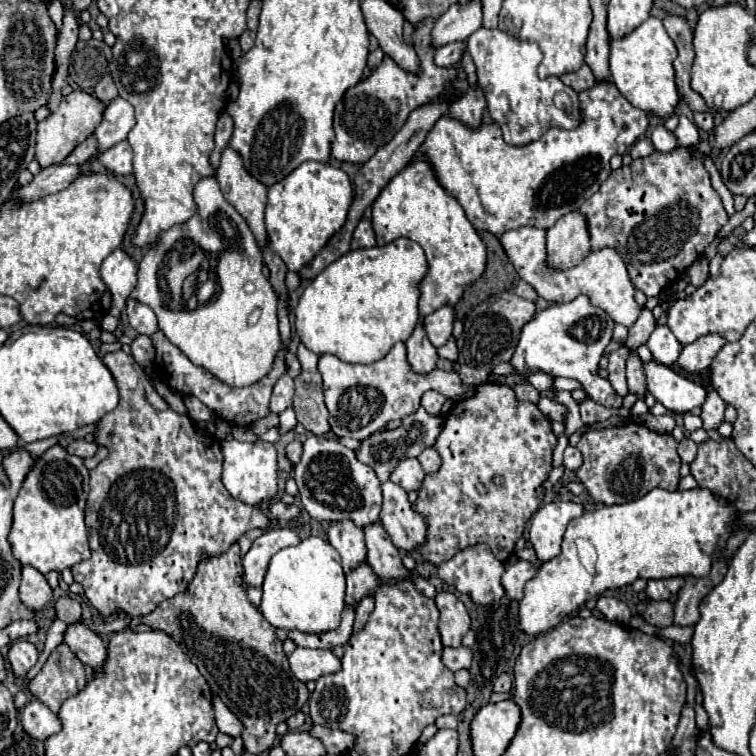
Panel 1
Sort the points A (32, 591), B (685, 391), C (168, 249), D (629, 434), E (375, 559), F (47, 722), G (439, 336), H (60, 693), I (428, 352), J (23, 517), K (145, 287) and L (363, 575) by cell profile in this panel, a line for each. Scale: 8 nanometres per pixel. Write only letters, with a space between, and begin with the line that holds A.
A
B
C K
D
E
F
G
H
I
J
L

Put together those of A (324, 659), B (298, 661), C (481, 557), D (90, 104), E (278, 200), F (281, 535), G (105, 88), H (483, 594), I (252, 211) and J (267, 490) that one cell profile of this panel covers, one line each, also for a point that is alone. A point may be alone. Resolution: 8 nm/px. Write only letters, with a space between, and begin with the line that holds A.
A B
C H
D
E
F
G
I
J

